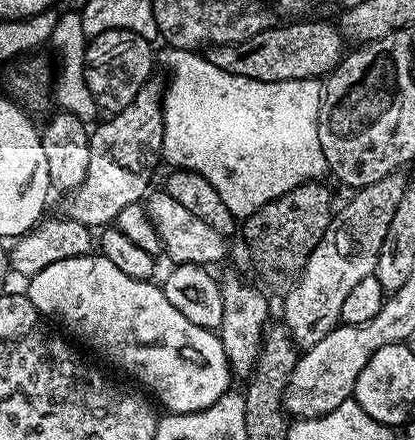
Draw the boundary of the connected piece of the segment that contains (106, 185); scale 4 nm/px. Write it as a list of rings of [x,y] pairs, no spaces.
[[[155,81],[145,82],[131,104],[106,118],[107,121],[102,120],[90,132],[87,175],[70,196],[68,220],[83,223],[90,229],[101,229],[110,226],[124,207],[138,204],[148,194],[149,181],[162,160],[163,87]]]

